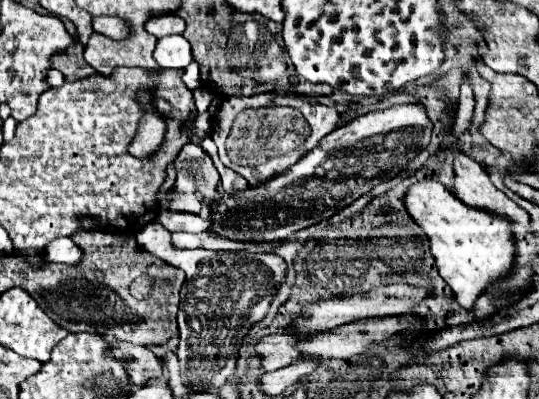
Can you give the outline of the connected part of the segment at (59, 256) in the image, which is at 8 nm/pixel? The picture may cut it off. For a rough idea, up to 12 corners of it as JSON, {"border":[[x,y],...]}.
{"border":[[71,238],[47,244],[45,254],[53,262],[79,264],[81,248]]}

